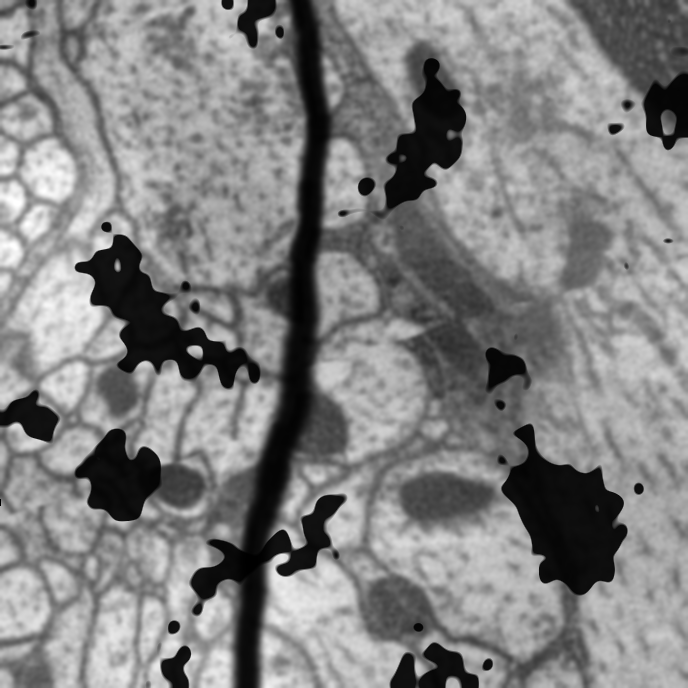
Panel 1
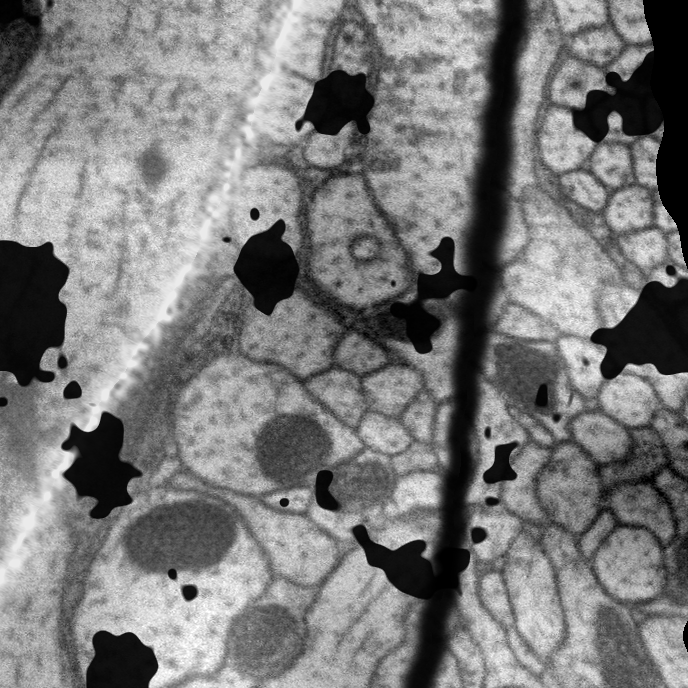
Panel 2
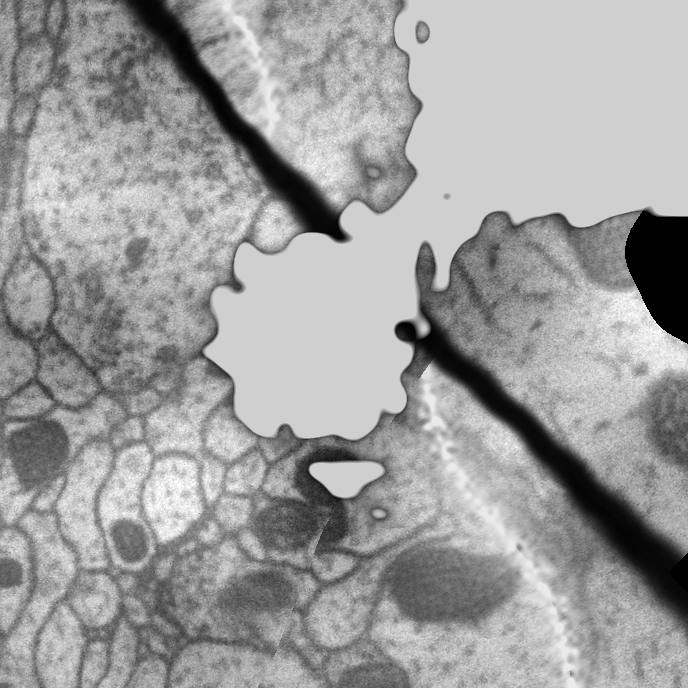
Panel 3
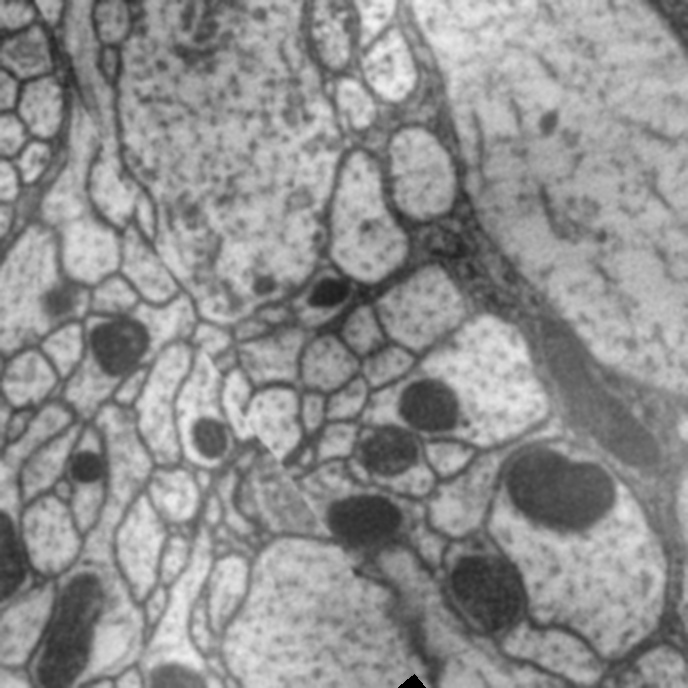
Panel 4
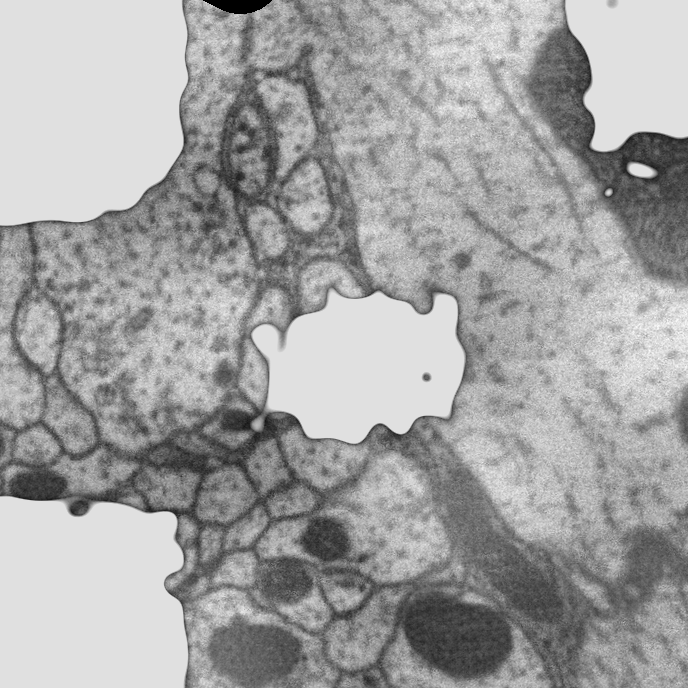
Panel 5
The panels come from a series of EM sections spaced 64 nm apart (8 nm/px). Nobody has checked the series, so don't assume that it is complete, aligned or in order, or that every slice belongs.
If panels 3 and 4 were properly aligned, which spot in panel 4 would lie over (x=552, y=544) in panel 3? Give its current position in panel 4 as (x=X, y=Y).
(x=639, y=439)

